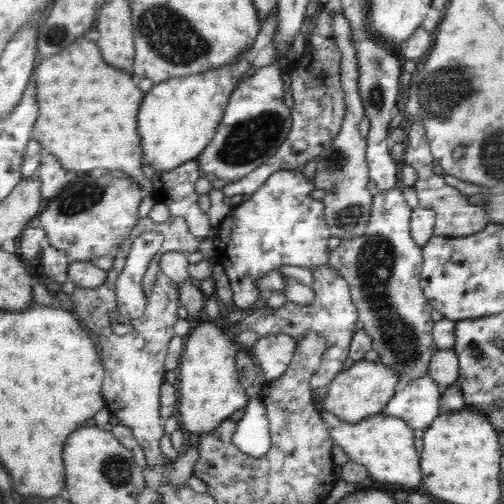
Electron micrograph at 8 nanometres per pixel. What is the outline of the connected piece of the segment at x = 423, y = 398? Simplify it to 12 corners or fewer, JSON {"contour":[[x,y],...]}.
{"contour":[[430,374],[410,380],[381,414],[425,431],[442,412]]}

